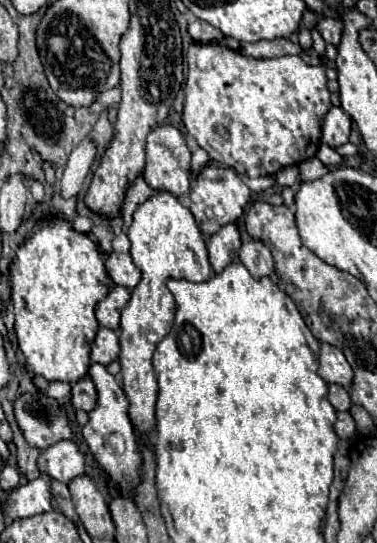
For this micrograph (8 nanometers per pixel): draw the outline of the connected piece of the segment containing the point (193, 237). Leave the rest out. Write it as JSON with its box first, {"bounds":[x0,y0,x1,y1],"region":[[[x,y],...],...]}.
{"bounds":[119,190,213,442],"region":[[[165,190],[155,192],[155,196],[151,196],[147,202],[143,202],[135,210],[133,222],[127,228],[127,238],[131,242],[131,258],[135,266],[141,270],[141,282],[133,288],[129,302],[121,312],[119,364],[121,364],[123,390],[129,400],[129,418],[135,424],[139,438],[149,442],[149,434],[155,426],[155,402],[157,402],[157,376],[155,376],[151,358],[153,358],[155,346],[167,336],[167,332],[171,330],[171,322],[175,318],[175,302],[173,302],[173,294],[167,290],[167,278],[191,278],[191,282],[205,282],[207,278],[211,278],[213,268],[207,260],[205,238],[191,210],[181,206],[179,200],[171,192],[165,192]]]}

